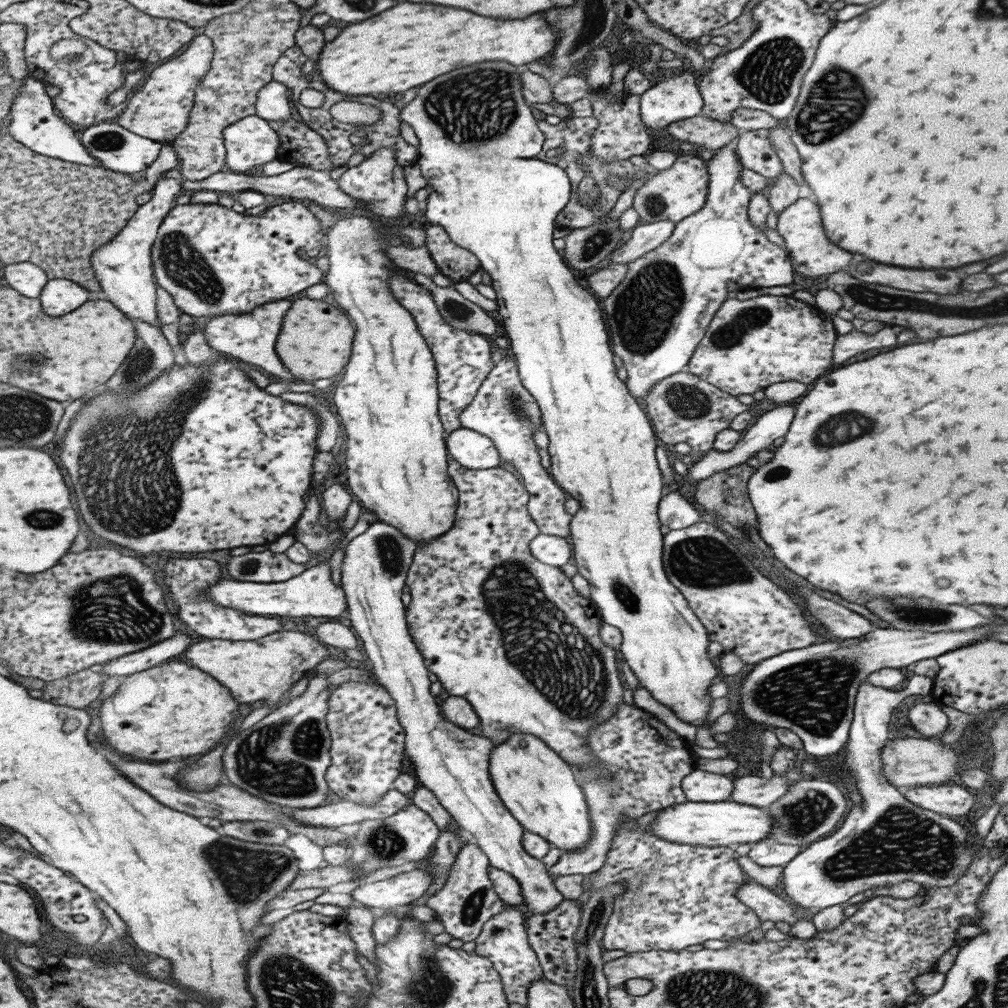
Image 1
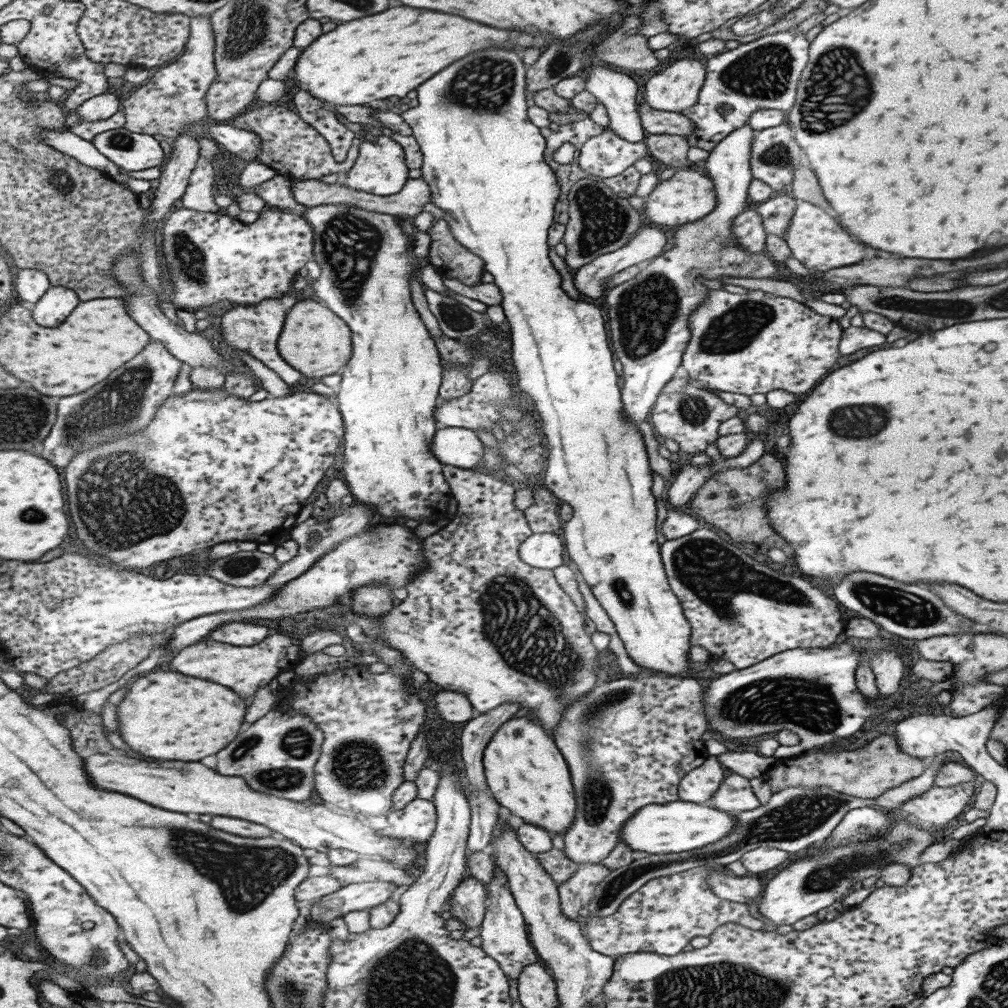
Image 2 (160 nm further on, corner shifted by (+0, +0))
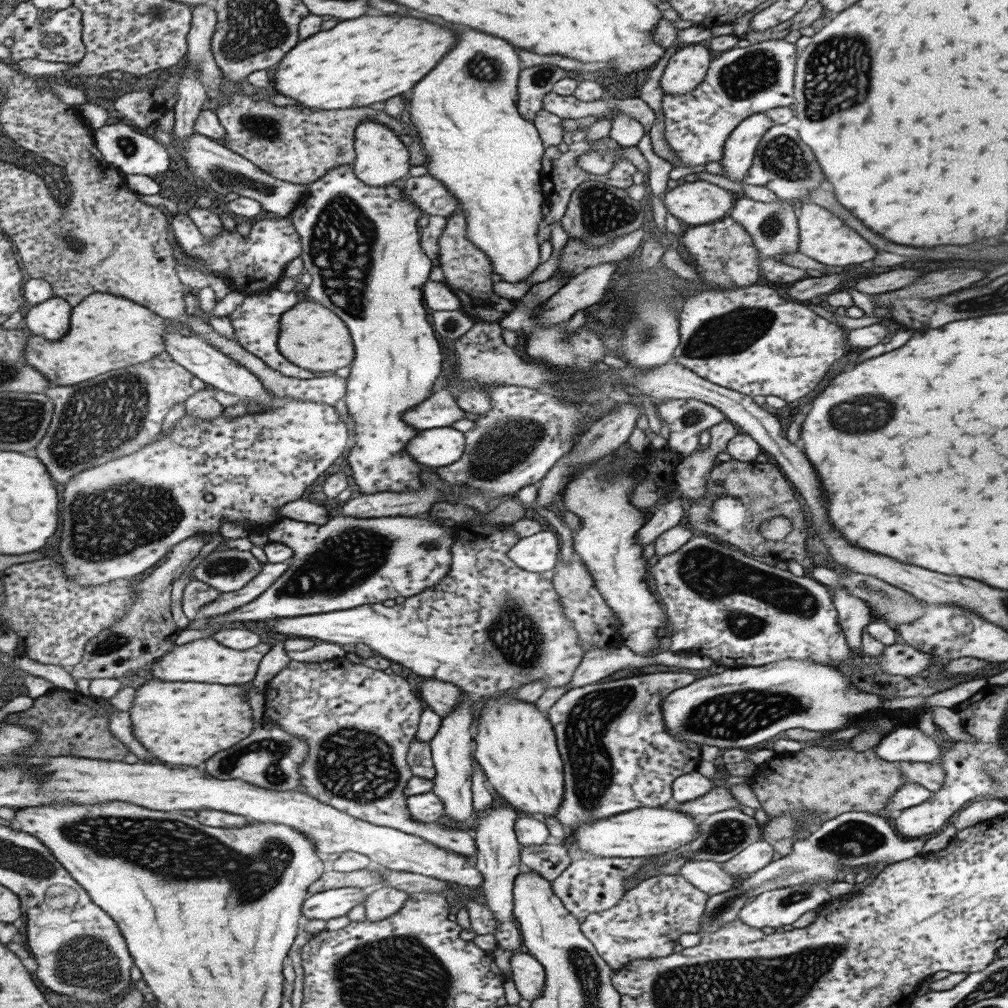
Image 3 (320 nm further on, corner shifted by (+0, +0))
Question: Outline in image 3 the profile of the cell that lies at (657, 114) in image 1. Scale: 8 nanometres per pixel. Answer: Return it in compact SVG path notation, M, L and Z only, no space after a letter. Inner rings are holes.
M698 43L681 46L669 59L660 76L662 96L691 92L707 72L712 57L709 49Z

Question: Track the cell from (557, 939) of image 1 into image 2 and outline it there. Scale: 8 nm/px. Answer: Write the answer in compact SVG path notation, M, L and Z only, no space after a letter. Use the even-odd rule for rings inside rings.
M579 864L564 883L557 885L562 915L575 922L577 912L591 900L597 884L610 870L597 864Z

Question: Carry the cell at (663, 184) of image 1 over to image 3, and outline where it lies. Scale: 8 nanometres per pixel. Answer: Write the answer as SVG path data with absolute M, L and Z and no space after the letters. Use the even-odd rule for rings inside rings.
M689 178L679 181L673 189L661 195L662 204L666 211L679 222L684 222L691 227L712 223L728 216L736 196L723 190L713 183L696 180L691 182Z

